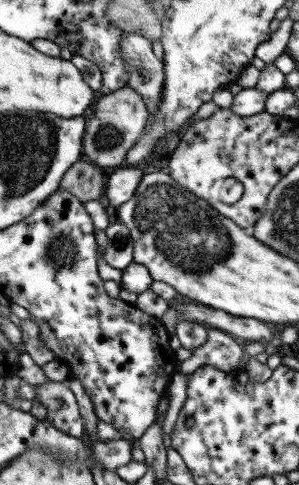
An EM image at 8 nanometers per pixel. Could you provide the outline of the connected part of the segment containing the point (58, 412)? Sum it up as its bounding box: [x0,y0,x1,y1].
[34,381,86,438]

